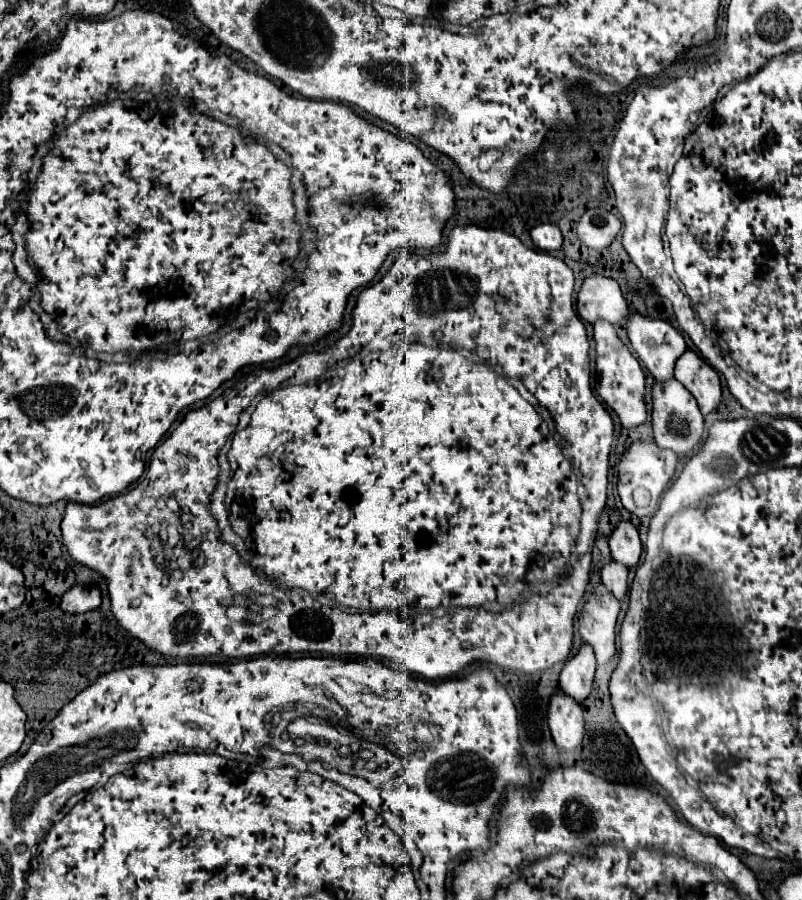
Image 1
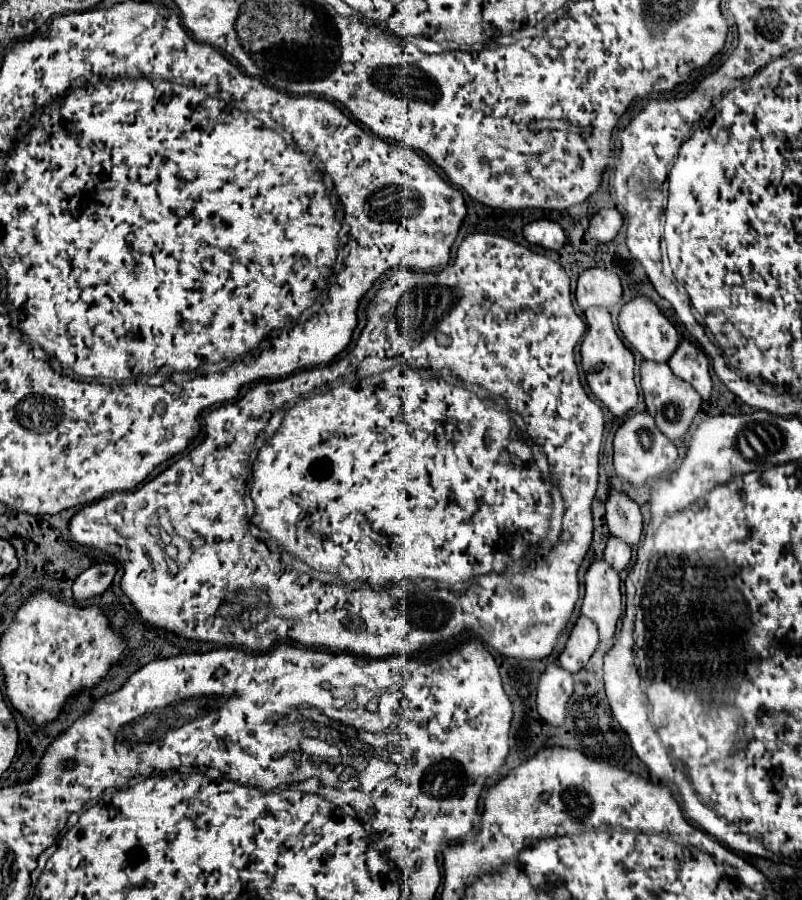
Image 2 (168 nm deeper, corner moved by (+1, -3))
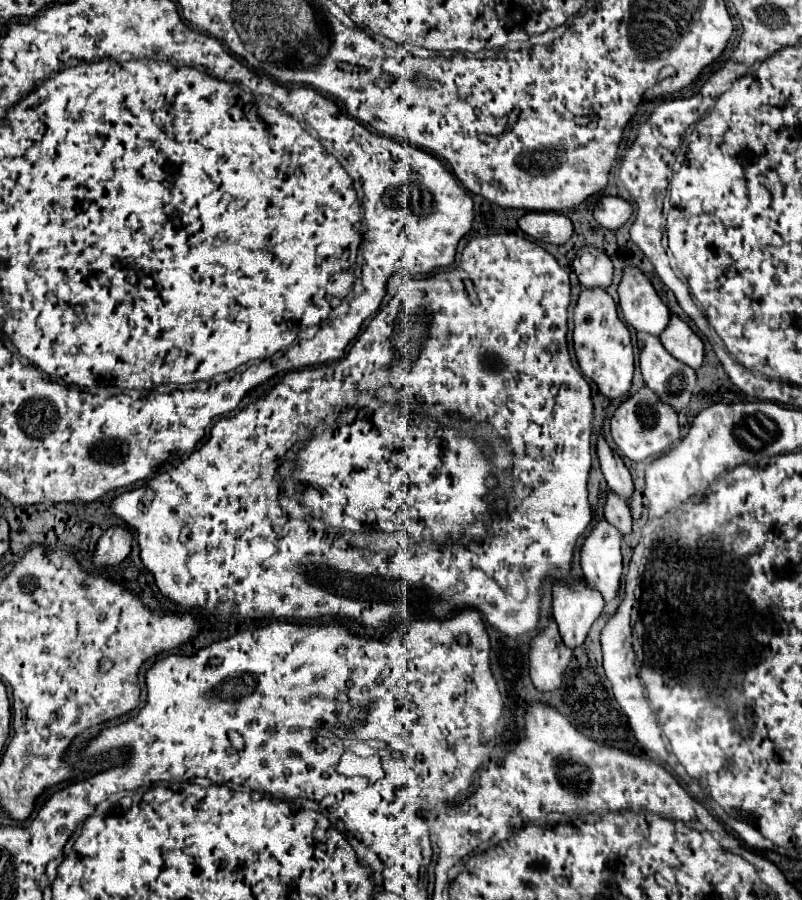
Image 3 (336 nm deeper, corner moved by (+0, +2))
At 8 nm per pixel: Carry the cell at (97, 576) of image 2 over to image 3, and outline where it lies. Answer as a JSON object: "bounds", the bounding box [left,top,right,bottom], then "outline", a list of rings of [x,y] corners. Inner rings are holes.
{"bounds":[94,526,132,566],"outline":[[[110,526],[98,540],[94,552],[94,564],[100,566],[114,566],[120,564],[132,550],[132,534],[126,526]]]}

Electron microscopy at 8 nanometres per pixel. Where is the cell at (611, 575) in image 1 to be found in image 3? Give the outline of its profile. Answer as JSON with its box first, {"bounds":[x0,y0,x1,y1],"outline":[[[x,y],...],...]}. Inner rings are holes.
{"bounds":[604,492,632,534],"outline":[[[608,492],[606,504],[604,504],[604,516],[608,522],[612,522],[622,534],[628,534],[632,530],[632,518],[630,518],[630,508],[616,496],[614,492]]]}

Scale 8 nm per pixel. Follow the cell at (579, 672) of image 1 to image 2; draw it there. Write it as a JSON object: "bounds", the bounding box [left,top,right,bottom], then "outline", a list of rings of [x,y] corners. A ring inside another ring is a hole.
{"bounds":[559,615,599,673],"outline":[[[581,615],[571,631],[571,637],[569,637],[563,653],[559,655],[561,667],[567,669],[569,673],[577,673],[591,659],[591,655],[597,649],[597,643],[599,643],[597,627],[587,617]]]}

